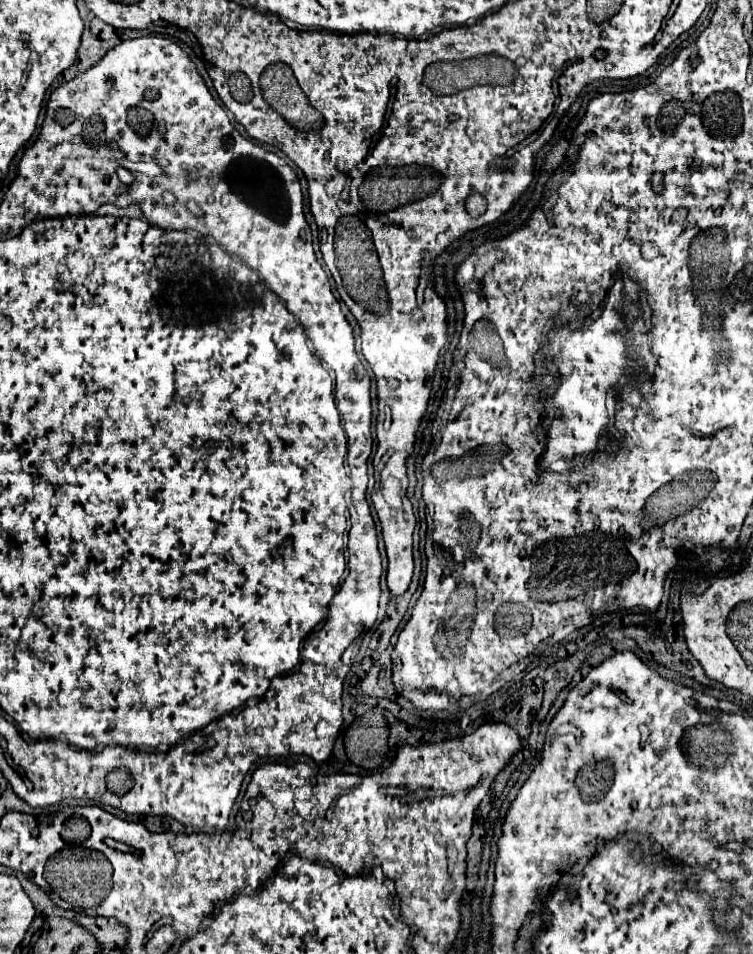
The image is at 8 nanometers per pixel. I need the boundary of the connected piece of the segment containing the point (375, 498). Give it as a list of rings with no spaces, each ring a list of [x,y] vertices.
[[[378,488],[372,494],[372,502],[374,502],[374,508],[378,512],[378,518],[382,522],[382,536],[384,536],[386,554],[388,554],[388,576],[386,576],[386,584],[388,584],[388,590],[390,590],[392,596],[402,596],[408,590],[410,580],[412,580],[412,572],[414,572],[412,532],[414,532],[414,526],[416,526],[416,518],[414,518],[414,512],[412,512],[412,504],[410,504],[410,500],[406,496],[402,496],[402,508],[394,510],[394,508],[390,508],[384,502],[384,498],[378,492]]]

